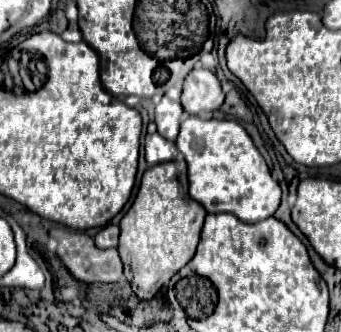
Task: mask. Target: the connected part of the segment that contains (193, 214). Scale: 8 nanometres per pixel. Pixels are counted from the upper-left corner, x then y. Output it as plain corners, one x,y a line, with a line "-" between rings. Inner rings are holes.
183,158
151,166
143,174
135,202
121,218
117,250
123,262
123,274
141,300
151,300
195,256
207,212
187,190
187,162

